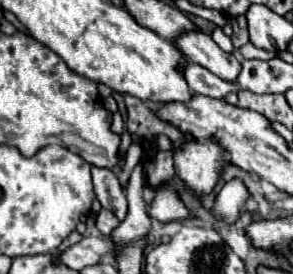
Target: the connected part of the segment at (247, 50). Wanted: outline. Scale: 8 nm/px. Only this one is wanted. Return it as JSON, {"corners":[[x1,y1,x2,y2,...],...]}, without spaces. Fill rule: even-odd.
{"corners":[[251,43,243,45,239,49,239,53,241,53,243,59,273,59,273,57,277,57,277,51,265,51,265,49,259,49,259,47,251,45]]}

